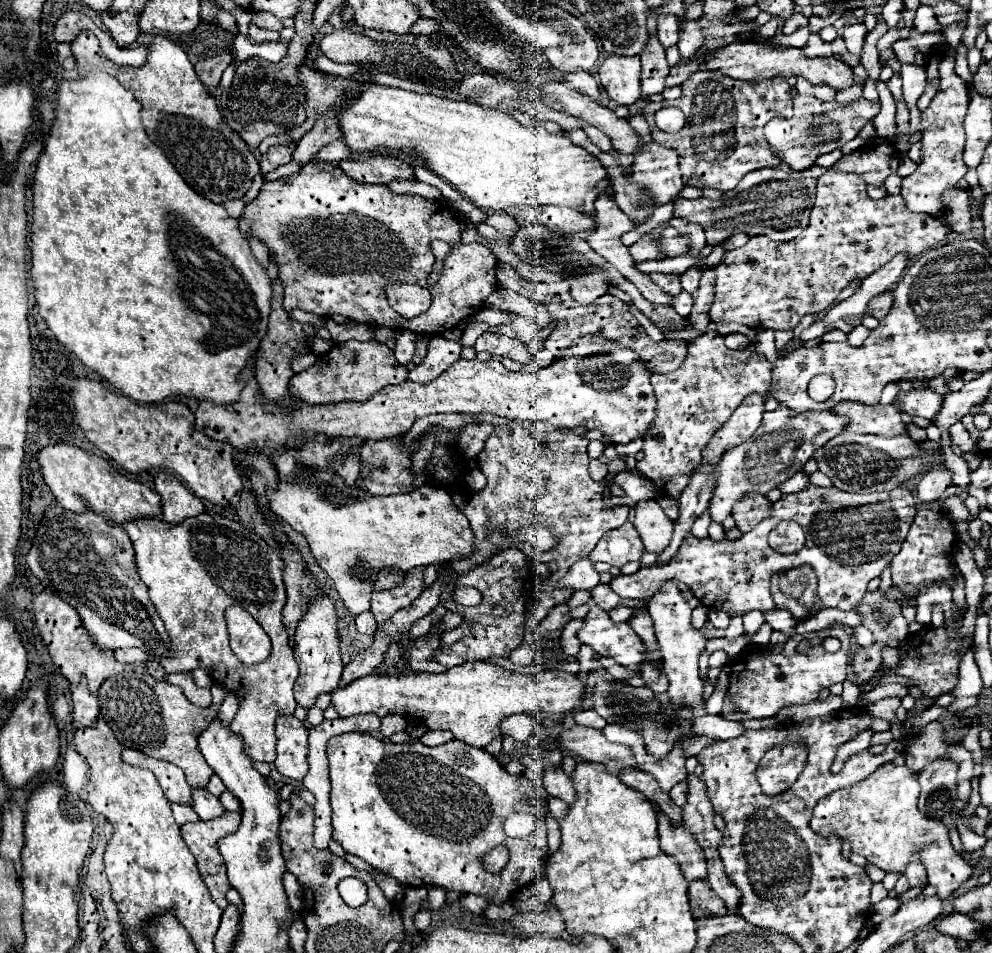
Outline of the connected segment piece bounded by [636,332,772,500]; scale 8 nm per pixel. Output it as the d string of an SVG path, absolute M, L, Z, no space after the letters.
M706 332L700 334L690 342L688 354L682 362L682 366L668 374L668 376L652 376L650 378L654 394L656 394L656 426L652 430L660 430L658 438L644 438L644 458L636 464L636 468L656 484L656 488L664 490L670 498L678 500L682 496L682 490L688 486L692 474L702 464L702 452L712 440L714 432L724 426L724 422L730 418L730 414L736 410L736 406L750 394L766 394L772 386L772 362L768 362L762 354L756 352L756 344L750 344L742 350L730 350L724 344L724 336L718 332Z

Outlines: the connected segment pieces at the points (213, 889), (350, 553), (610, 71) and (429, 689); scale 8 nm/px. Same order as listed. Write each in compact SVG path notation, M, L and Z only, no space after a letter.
M226 810L222 816L218 816L218 818L188 822L188 824L182 826L182 838L184 838L184 842L188 844L190 852L194 854L196 862L198 862L200 876L202 876L204 884L208 886L212 900L214 900L220 908L226 908L226 892L230 890L230 882L228 882L228 876L226 876L224 860L222 860L222 856L220 856L220 852L218 852L218 848L216 848L216 842L218 842L222 836L228 836L228 834L236 832L238 826L240 826L240 812L228 812L228 810Z
M286 450L272 462L276 464L278 484L274 490L266 488L270 510L308 540L314 558L334 580L352 616L370 610L372 584L380 568L406 572L414 566L470 556L474 548L470 524L462 512L452 508L450 494L444 488L424 484L410 494L372 496L358 486L348 488L336 472L298 462L296 450Z
M608 56L600 66L600 82L616 104L630 106L640 96L640 56Z
M466 662L462 666L452 666L442 674L406 672L390 676L374 672L332 692L332 706L338 710L340 718L370 712L378 718L400 714L410 722L420 720L430 730L452 730L454 738L476 748L486 748L500 736L504 718L520 712L572 712L578 706L582 692L584 686L578 682L576 674L546 678L542 674L528 676L510 672L490 662Z

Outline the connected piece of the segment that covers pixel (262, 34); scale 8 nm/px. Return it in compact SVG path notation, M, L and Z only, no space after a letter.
M250 24L248 38L250 38L252 42L272 42L272 40L280 40L280 34L278 34L278 32L272 32L272 30L258 28L256 24Z

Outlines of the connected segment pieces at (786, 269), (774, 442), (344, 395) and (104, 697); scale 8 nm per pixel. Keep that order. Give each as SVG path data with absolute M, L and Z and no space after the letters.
M826 172L818 178L816 194L816 204L810 210L810 222L802 230L800 238L794 238L790 242L774 242L768 236L760 234L752 236L742 248L724 254L722 262L716 266L716 298L710 308L712 322L738 322L756 330L794 330L804 316L826 310L840 294L840 290L864 280L894 256L906 254L908 260L916 260L926 250L938 246L948 234L948 228L936 218L908 212L908 208L904 208L902 196L886 196L882 200L868 198L866 182L856 174Z
M778 406L774 412L766 412L762 418L762 424L752 434L752 438L740 446L726 450L722 458L716 462L718 478L708 506L712 522L722 524L730 516L732 506L740 502L744 496L748 494L766 496L770 490L778 488L784 480L800 472L804 462L814 454L814 450L818 450L828 440L838 436L844 424L846 420L832 414L830 410L794 412L788 406Z
M348 340L336 344L326 356L320 356L316 364L300 374L294 374L288 390L292 396L308 402L308 404L334 404L344 400L368 400L372 394L382 390L388 384L402 384L408 380L408 368L402 366L394 352L376 340L358 342Z
M130 670L106 678L98 690L98 700L102 718L114 730L122 746L180 766L192 788L204 788L208 784L212 768L200 756L196 732L202 730L220 708L220 698L214 698L208 708L198 708L188 702L180 686L174 686L166 680L156 680L150 674L138 674Z

